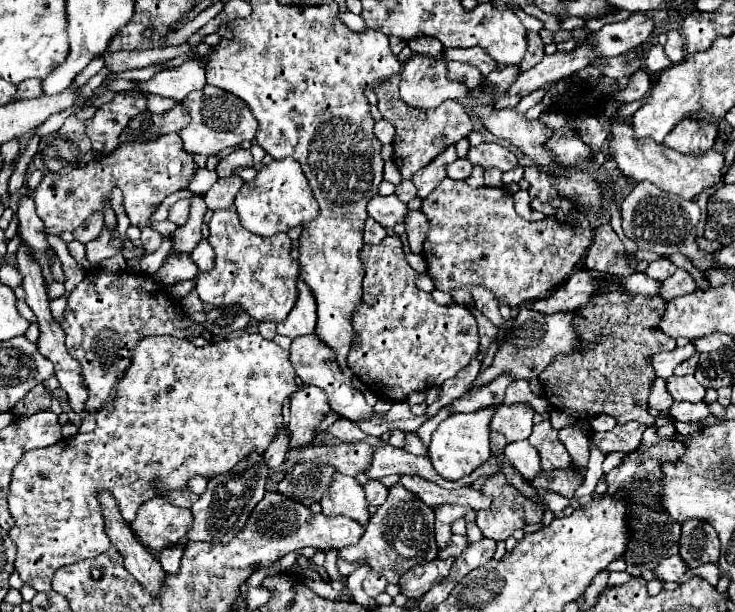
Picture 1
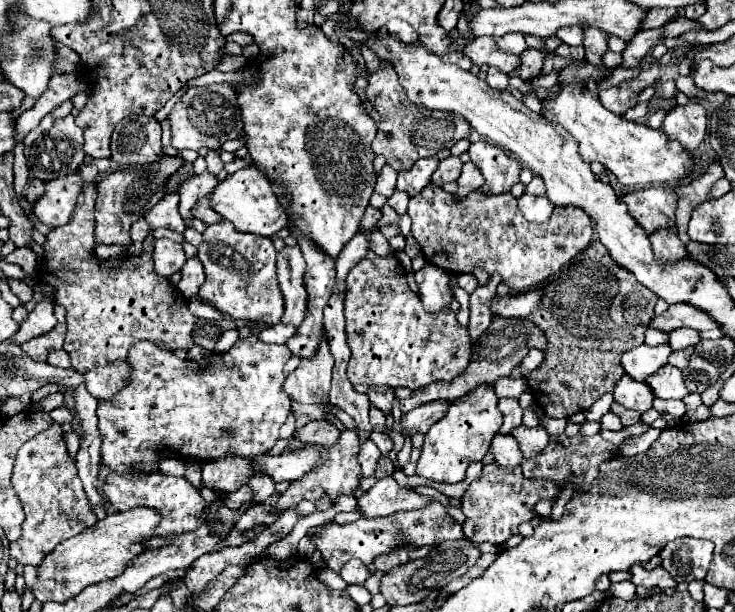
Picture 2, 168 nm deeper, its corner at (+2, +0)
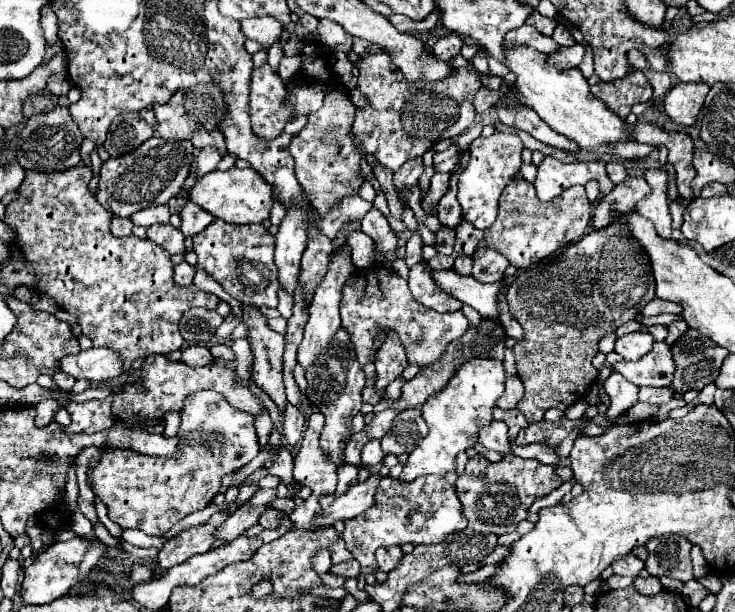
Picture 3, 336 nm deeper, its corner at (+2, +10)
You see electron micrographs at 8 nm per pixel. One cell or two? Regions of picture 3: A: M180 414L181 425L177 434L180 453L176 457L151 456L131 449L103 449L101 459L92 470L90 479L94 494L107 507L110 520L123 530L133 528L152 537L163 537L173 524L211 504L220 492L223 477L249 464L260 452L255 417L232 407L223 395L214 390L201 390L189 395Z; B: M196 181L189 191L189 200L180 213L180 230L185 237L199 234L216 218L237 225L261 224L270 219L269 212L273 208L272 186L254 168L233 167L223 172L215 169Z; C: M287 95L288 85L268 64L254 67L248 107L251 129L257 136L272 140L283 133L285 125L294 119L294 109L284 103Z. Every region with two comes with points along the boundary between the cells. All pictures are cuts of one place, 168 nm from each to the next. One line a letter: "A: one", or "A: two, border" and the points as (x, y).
A: one
B: two, border (189, 200), (194, 200), (216, 217)
C: one

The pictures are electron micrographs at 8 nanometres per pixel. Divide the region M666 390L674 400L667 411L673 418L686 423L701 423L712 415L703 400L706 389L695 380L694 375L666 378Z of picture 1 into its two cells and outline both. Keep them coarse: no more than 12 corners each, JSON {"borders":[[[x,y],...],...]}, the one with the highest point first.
{"borders":[[[694,375],[666,378],[677,402],[704,402],[705,387]],[[673,401],[667,411],[681,422],[705,421],[707,403]]]}

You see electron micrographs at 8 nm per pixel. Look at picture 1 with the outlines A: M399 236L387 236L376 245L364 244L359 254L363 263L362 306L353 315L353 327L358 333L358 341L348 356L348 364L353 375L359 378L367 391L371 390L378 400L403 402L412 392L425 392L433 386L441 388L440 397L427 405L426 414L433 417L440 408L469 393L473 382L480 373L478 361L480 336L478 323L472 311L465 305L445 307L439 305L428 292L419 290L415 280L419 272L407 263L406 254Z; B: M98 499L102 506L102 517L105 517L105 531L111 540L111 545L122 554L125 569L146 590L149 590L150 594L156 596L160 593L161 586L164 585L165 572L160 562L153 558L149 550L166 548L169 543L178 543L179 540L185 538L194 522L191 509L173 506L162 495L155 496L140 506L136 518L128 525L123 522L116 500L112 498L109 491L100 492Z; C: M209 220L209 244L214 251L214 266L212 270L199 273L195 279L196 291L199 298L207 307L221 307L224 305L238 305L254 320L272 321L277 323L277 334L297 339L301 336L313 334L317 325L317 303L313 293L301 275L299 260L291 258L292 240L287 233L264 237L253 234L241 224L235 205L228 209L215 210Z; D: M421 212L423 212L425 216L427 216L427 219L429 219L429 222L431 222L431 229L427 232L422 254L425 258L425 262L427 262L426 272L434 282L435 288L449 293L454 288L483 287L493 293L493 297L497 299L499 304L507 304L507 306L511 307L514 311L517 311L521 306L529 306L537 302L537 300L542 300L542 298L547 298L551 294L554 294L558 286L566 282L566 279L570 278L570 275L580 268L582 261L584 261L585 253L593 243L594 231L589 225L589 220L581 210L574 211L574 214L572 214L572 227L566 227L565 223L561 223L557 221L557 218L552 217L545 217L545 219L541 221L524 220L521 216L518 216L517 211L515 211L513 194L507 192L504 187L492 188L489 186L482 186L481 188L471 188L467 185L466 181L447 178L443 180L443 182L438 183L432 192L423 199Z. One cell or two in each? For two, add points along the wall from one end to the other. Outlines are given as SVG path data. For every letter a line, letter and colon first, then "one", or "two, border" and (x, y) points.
A: two, border (477, 357), (453, 377), (448, 378), (440, 387)
B: two, border (130, 525), (129, 528), (133, 536), (149, 549)
C: two, border (299, 276), (296, 279), (296, 301), (288, 314), (277, 323)
D: one

